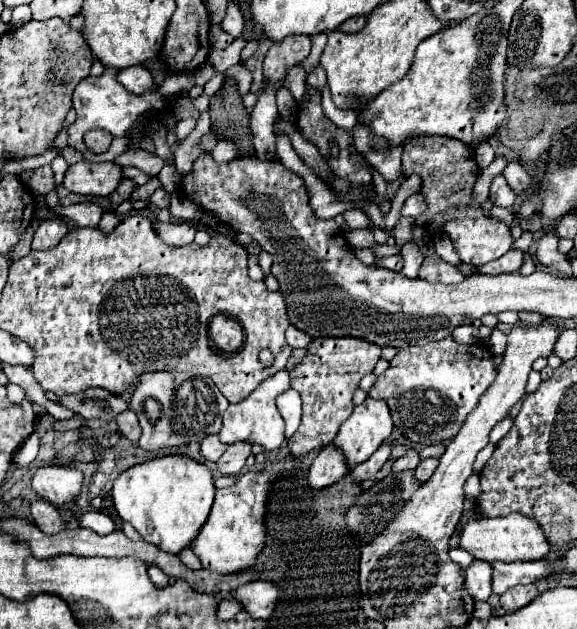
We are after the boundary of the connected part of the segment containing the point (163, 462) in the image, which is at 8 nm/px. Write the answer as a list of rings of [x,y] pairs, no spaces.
[[[164,456],[122,472],[114,486],[112,498],[118,516],[130,522],[138,534],[164,552],[180,554],[196,540],[196,532],[204,526],[214,502],[212,472],[186,456]]]

